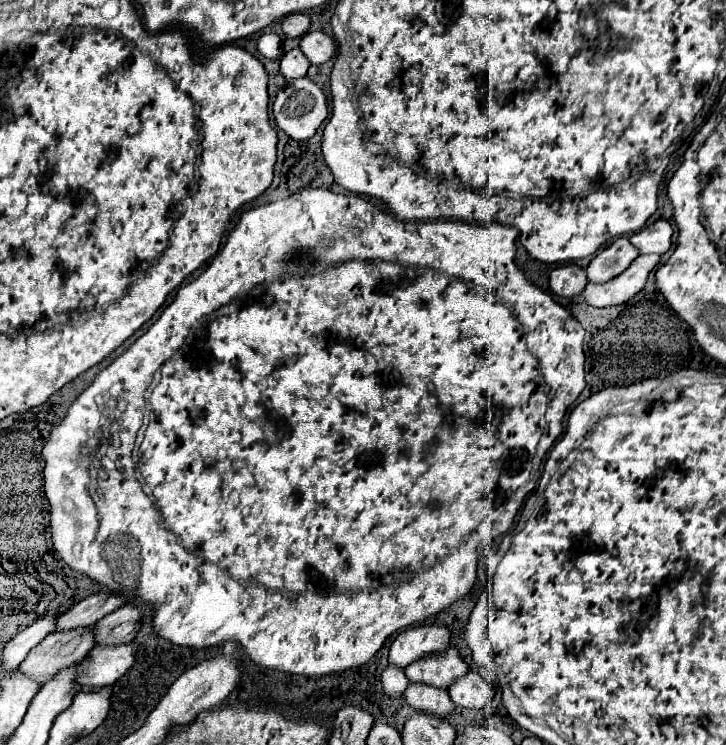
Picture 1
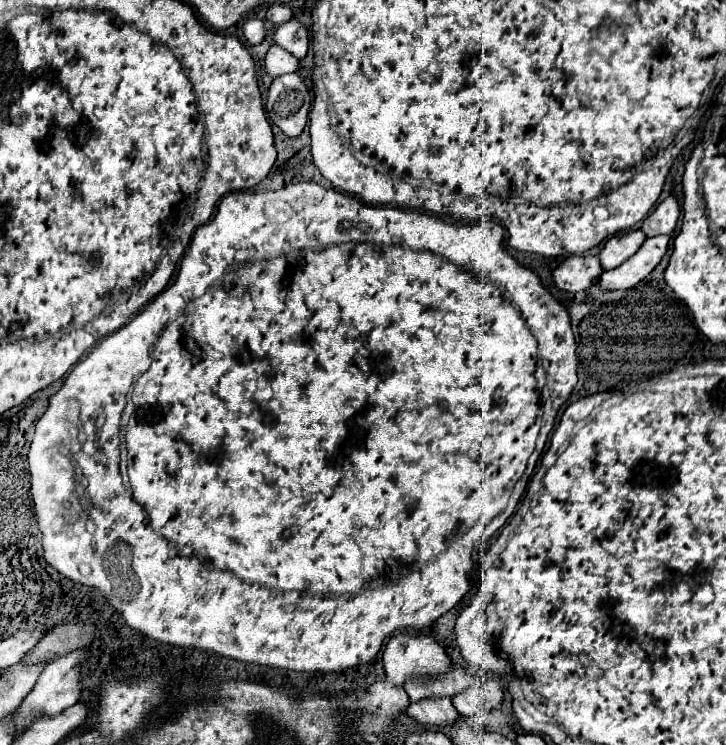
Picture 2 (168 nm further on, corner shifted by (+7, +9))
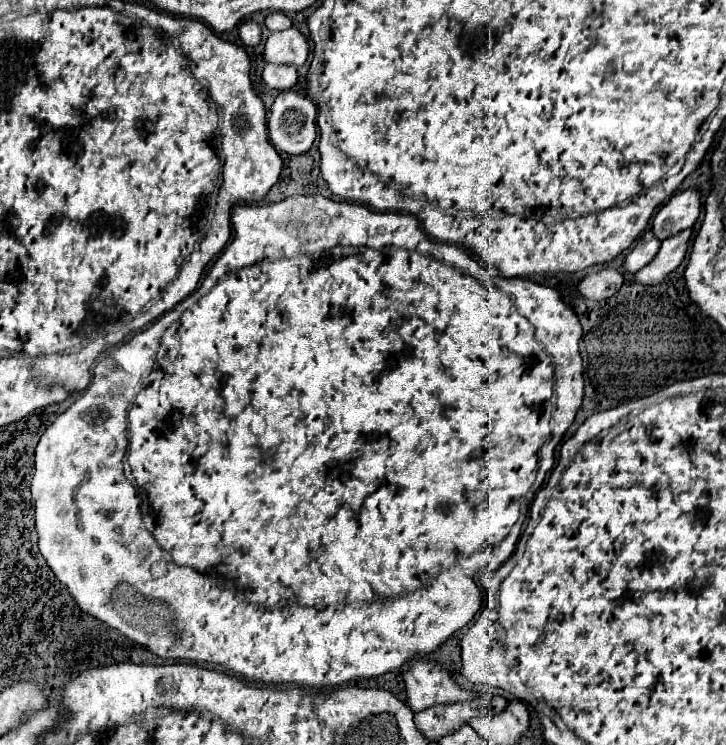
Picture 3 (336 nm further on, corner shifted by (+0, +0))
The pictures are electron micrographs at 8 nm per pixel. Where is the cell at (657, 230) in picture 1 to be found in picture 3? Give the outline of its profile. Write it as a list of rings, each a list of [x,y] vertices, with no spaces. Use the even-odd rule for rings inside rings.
[[[685,190],[675,194],[653,218],[653,234],[659,240],[667,236],[675,236],[675,232],[683,232],[695,224],[699,218],[701,200],[697,190]]]

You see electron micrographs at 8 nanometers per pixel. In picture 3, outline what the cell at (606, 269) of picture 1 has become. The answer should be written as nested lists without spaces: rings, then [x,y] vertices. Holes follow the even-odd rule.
[[[647,230],[647,232],[643,234],[643,238],[639,240],[639,244],[625,256],[625,260],[623,260],[623,272],[631,276],[631,274],[635,274],[637,270],[641,270],[645,264],[649,264],[649,262],[653,260],[653,256],[657,254],[659,244],[661,244],[661,242],[653,236],[653,232]]]

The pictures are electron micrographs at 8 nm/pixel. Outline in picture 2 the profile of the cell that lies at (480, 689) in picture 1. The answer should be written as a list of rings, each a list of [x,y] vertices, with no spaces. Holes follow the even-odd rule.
[[[482,677],[480,681],[482,681],[480,685],[474,685],[466,693],[456,695],[452,699],[452,703],[460,715],[472,717],[478,711],[492,711],[504,701],[504,691],[498,681],[488,679],[488,677]]]

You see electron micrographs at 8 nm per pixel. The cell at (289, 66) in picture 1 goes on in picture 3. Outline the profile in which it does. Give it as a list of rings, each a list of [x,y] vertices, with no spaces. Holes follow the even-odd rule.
[[[267,64],[263,70],[263,80],[269,88],[277,90],[287,90],[293,88],[297,82],[297,68],[287,66],[287,64]]]

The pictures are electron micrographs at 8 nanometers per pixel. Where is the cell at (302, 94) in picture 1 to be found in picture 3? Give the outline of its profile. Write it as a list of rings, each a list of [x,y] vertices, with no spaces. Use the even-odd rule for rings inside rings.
[[[283,90],[269,116],[269,138],[277,150],[287,154],[305,154],[317,136],[317,106],[307,96],[293,90]]]

